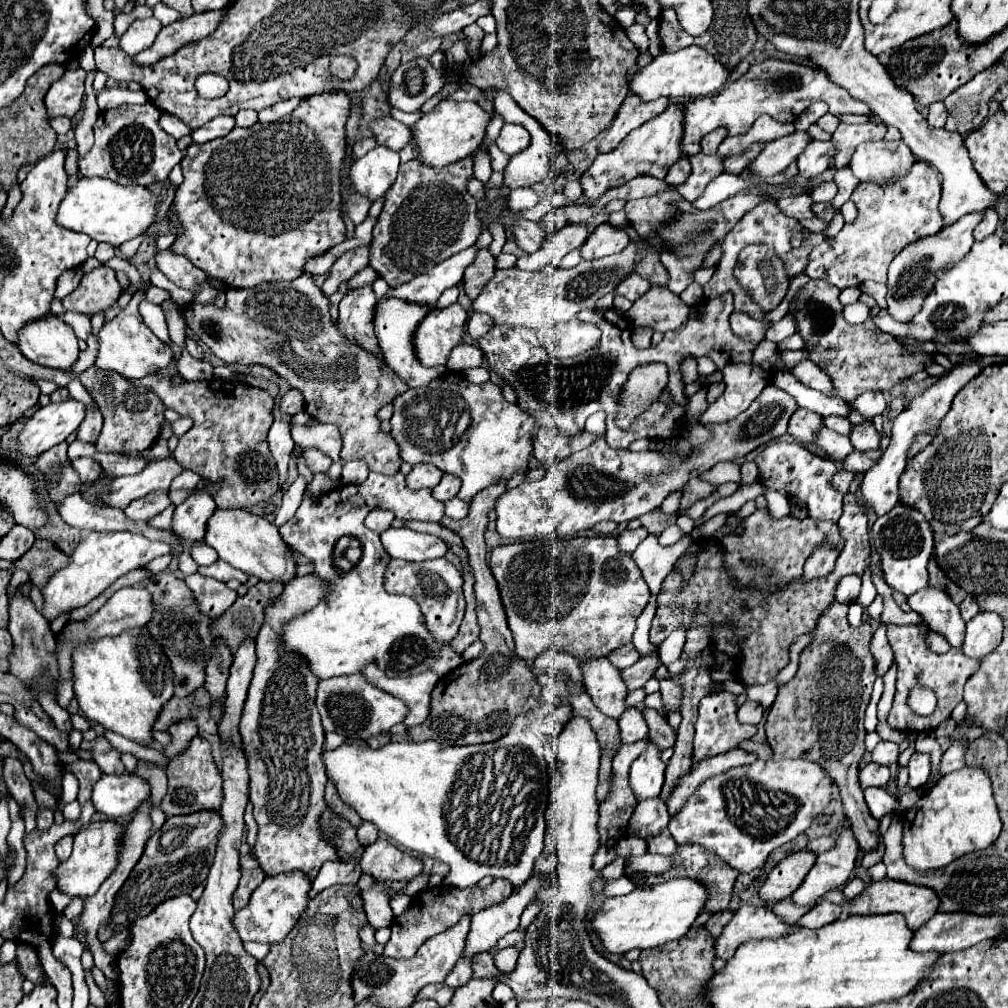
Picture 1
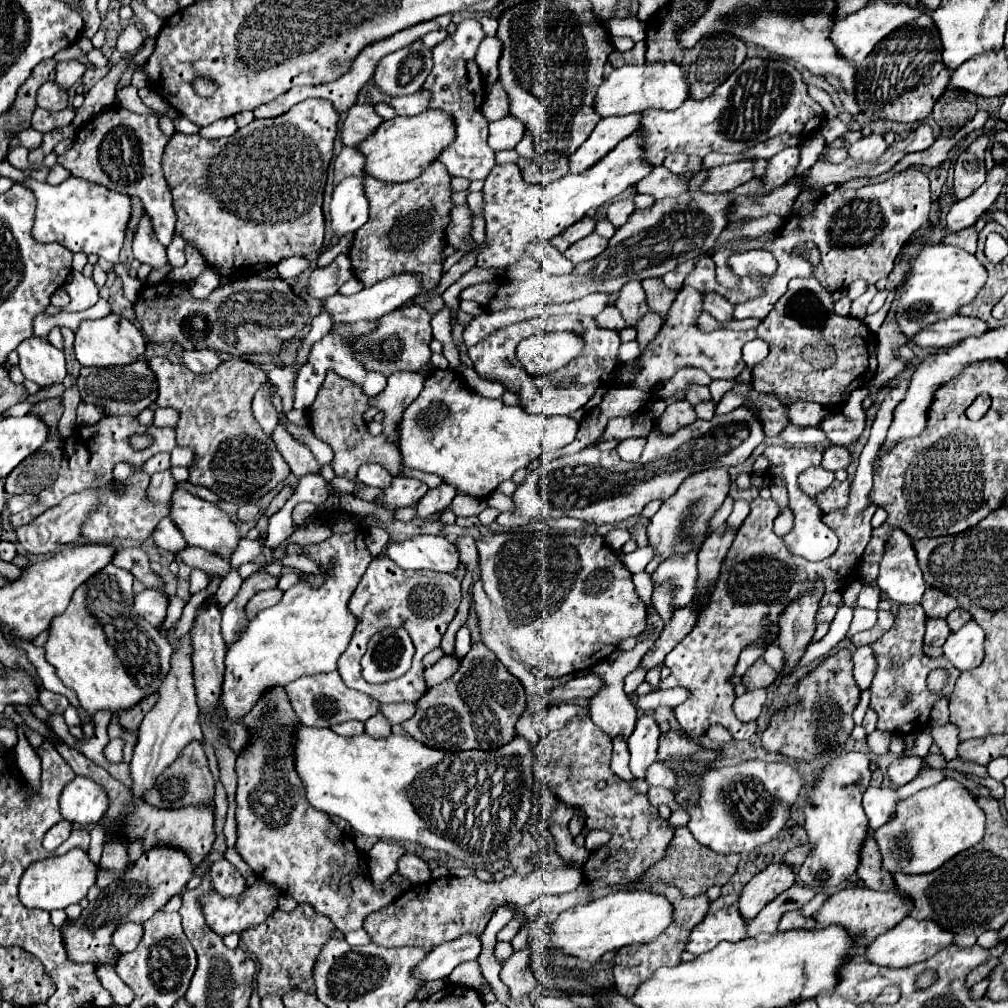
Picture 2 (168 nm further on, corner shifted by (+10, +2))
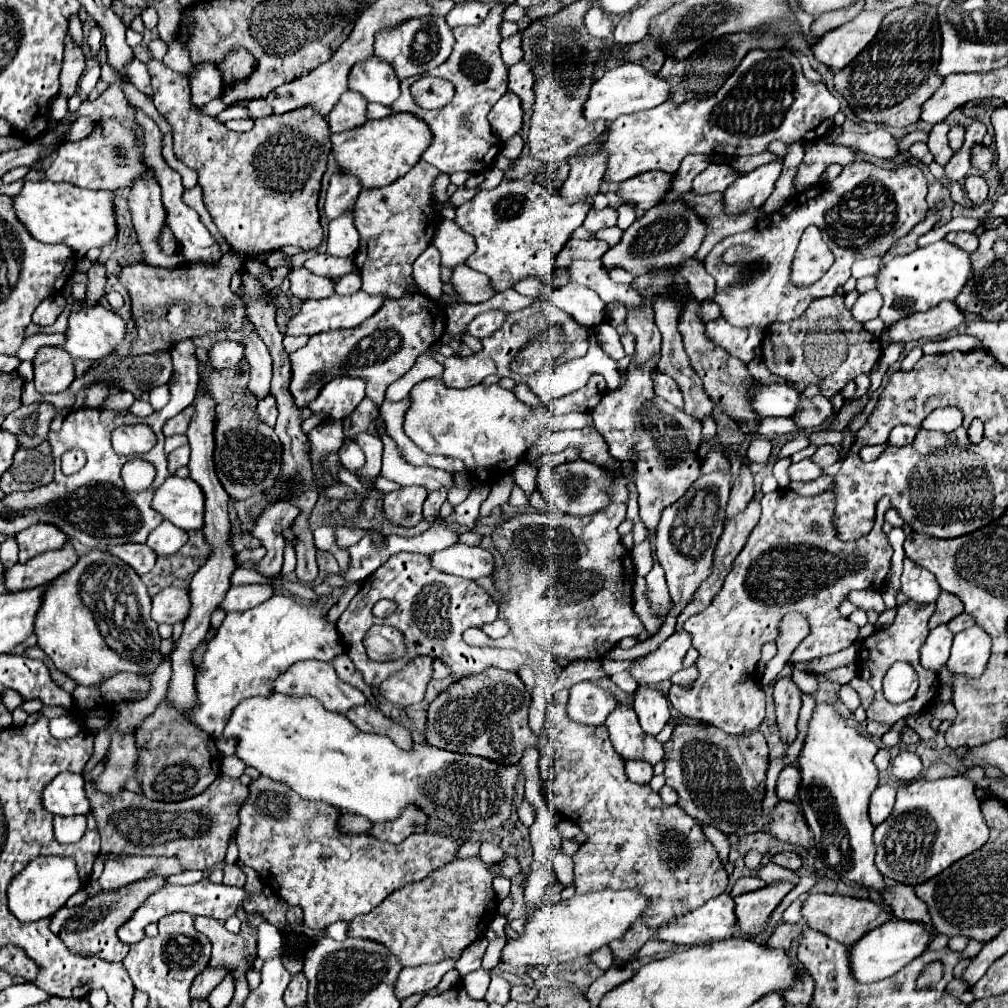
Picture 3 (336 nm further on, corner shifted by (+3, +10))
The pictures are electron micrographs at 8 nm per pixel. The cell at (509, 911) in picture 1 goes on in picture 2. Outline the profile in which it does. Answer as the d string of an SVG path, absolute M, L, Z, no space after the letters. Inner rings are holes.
M475 932L463 934L455 940L443 942L429 952L421 966L415 968L415 976L429 982L447 978L453 968L457 968L465 960L477 960L481 952L481 936Z

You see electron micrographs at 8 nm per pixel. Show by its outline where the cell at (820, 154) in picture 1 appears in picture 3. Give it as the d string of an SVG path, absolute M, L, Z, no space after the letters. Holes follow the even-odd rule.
M776 160L776 162L770 162L766 166L760 166L756 170L752 170L750 174L744 174L736 180L736 184L732 184L726 192L724 192L724 212L728 216L738 216L750 208L760 208L766 198L772 194L774 190L774 182L778 180L780 176L780 170L782 170L782 160Z

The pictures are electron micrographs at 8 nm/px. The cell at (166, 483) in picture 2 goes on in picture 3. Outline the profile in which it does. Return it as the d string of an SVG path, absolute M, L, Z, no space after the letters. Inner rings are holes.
M180 446L174 452L170 452L168 454L168 468L170 468L170 472L174 474L180 466L186 466L188 464L188 456L190 456L190 448L188 446Z

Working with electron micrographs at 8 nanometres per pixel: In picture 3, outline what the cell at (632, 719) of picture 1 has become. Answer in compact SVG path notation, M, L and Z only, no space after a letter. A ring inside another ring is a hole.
M634 760L626 762L626 774L636 784L650 784L650 780L654 776L652 766L648 766L644 762L634 762Z

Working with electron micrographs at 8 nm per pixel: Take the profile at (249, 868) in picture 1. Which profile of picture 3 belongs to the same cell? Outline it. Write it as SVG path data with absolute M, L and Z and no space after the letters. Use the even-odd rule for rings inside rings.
M224 866L224 884L226 886L238 886L238 888L242 888L244 884L246 884L246 876L244 876L244 872L242 872L242 868L240 866Z

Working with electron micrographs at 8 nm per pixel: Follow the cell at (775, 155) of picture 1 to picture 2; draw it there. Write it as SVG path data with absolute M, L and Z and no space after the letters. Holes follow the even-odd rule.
M737 160L725 166L717 166L709 170L707 182L701 186L703 192L717 194L717 192L729 192L753 178L753 160Z

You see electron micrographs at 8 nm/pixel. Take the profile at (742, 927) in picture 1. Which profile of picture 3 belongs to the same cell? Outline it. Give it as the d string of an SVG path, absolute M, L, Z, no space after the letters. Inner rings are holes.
M720 894L700 908L660 926L658 940L672 942L676 946L696 946L726 940L734 934L734 928L734 900L730 894Z

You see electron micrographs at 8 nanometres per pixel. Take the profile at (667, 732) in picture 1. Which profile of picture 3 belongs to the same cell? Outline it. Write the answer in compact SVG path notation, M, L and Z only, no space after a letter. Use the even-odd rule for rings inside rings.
M680 724L672 732L672 740L664 744L666 748L666 784L672 786L678 792L678 806L688 812L688 816L696 818L700 824L708 824L718 828L724 834L754 834L754 832L768 832L774 838L794 844L798 848L810 850L812 848L812 836L810 828L806 824L806 818L802 810L788 802L788 800L778 800L776 808L770 814L762 812L762 800L766 798L766 770L768 770L768 744L762 732L752 732L744 736L730 736L722 732L716 726L708 724Z

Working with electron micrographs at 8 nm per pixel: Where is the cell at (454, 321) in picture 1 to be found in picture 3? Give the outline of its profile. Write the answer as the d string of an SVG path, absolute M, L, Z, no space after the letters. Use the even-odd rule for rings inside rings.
M412 294L398 300L388 300L376 314L372 314L356 328L312 336L306 346L290 354L290 394L296 406L302 410L302 420L308 418L308 404L328 382L338 376L358 376L366 380L368 398L376 404L382 404L388 386L402 378L414 366L416 358L442 338L446 330L444 320L444 308L438 306L436 300L424 294Z

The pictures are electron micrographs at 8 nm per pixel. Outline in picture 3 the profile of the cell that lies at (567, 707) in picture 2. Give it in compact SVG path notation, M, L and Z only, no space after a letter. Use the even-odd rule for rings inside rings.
M580 682L570 690L568 716L582 724L600 726L616 706L618 700L610 690L604 690L594 682Z

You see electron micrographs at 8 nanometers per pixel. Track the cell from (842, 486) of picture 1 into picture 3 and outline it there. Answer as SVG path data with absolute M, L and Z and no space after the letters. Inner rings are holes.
M802 460L802 462L792 464L788 468L788 474L790 474L790 480L808 482L808 480L814 480L814 478L822 476L822 468L818 464L812 464L812 460Z

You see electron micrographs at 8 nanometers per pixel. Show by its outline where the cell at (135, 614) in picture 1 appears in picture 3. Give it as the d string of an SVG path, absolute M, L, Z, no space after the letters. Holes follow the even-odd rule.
M164 588L158 592L152 600L152 618L156 622L166 622L166 624L176 624L184 622L190 612L190 596L186 590L180 588Z

